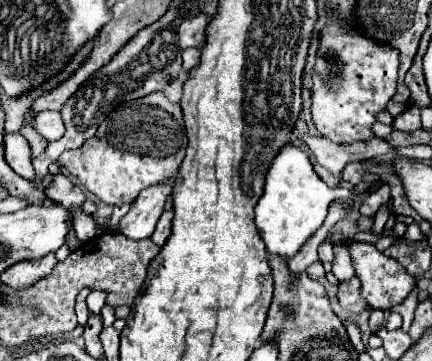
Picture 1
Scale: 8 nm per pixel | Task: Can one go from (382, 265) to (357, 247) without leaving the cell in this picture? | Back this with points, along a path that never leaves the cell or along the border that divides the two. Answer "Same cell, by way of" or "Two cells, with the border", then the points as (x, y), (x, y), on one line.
Same cell, by way of (361, 261)

